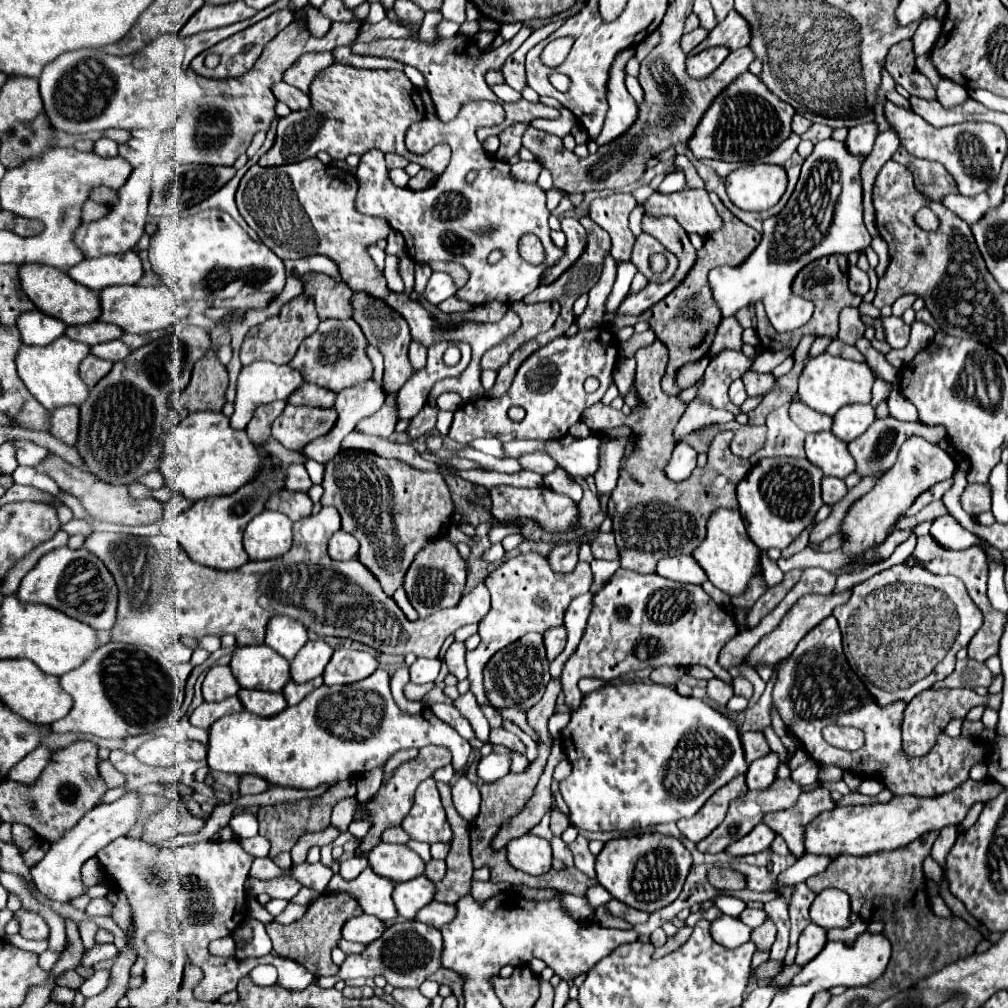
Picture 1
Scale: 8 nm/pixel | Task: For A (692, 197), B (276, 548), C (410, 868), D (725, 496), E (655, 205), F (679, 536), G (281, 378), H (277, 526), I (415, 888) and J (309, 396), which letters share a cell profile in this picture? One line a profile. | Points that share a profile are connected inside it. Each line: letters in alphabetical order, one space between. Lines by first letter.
A E
B H
C
D F
G
I
J

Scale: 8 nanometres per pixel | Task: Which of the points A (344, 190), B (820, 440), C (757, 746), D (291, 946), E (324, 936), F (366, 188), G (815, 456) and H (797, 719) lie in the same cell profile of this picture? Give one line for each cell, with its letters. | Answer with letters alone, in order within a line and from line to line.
A
B G
C
D E
F
H

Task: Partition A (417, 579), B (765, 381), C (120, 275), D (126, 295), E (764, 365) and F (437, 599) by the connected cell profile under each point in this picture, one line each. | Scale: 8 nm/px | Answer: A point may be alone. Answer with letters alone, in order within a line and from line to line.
A F
B
C
D
E

